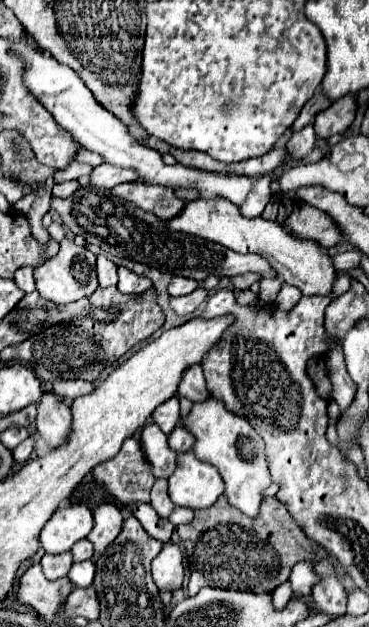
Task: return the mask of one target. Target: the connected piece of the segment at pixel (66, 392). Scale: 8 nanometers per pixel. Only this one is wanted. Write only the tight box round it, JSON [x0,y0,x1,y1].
[54,379,94,399]

